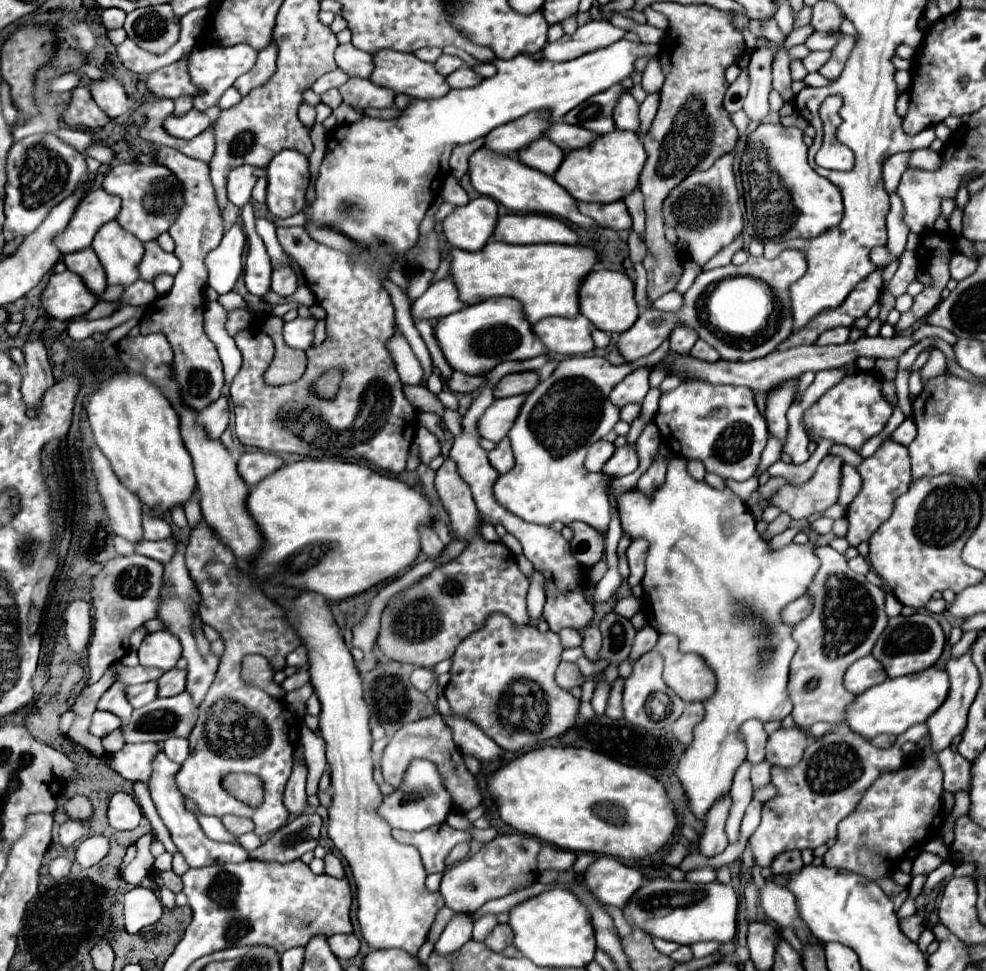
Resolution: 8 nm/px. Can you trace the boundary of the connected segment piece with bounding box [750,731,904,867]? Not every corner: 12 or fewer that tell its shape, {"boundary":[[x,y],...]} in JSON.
{"boundary":[[830,731],[796,767],[772,767],[778,795],[750,837],[766,867],[836,837],[898,743]]}

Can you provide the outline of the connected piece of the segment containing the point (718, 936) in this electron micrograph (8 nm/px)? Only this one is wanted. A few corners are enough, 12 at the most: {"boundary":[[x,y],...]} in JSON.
{"boundary":[[646,881],[628,921],[678,945],[732,941],[738,895]]}

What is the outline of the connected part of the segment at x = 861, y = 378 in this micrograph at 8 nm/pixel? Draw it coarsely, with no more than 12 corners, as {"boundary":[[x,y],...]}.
{"boundary":[[858,371],[804,415],[808,433],[860,449],[892,415],[880,375]]}

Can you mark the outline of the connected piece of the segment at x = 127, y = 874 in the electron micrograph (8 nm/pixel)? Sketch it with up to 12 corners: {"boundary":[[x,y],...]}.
{"boundary":[[150,833],[136,841],[136,859],[122,873],[134,887],[150,873]]}

